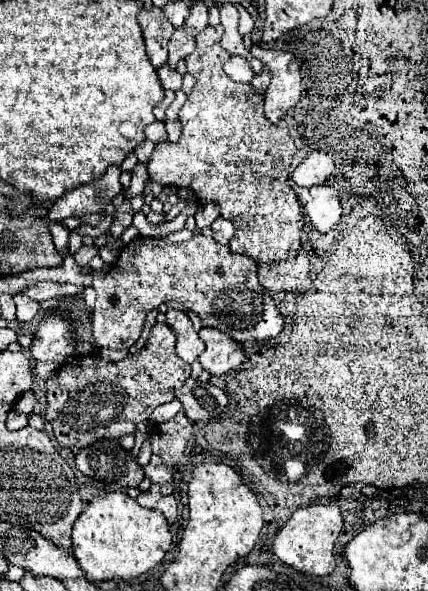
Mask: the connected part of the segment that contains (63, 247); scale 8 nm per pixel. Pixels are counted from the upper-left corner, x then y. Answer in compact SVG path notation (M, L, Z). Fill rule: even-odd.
M50 222L49 231L51 231L51 235L53 235L53 241L55 241L55 247L57 247L57 251L65 257L69 252L69 235L70 231L63 227L60 223Z

